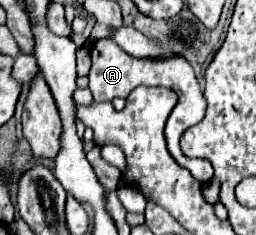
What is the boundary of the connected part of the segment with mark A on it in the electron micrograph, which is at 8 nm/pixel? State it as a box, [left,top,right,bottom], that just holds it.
[88,39,214,183]

